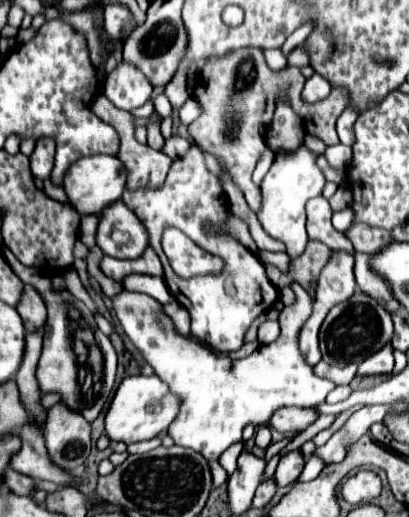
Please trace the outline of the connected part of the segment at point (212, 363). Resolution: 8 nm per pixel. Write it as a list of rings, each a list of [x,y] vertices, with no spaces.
[[[300,283],[290,287],[296,293],[296,303],[280,311],[280,337],[270,345],[260,345],[252,355],[238,361],[226,355],[218,357],[218,353],[196,339],[178,335],[172,321],[162,313],[162,305],[150,295],[122,291],[114,297],[114,309],[124,333],[168,389],[180,397],[180,413],[168,427],[168,435],[176,445],[190,447],[206,461],[214,461],[232,443],[242,441],[242,429],[248,423],[256,427],[264,425],[280,407],[318,407],[336,387],[332,381],[316,377],[298,351],[298,331],[312,313],[312,299]]]

